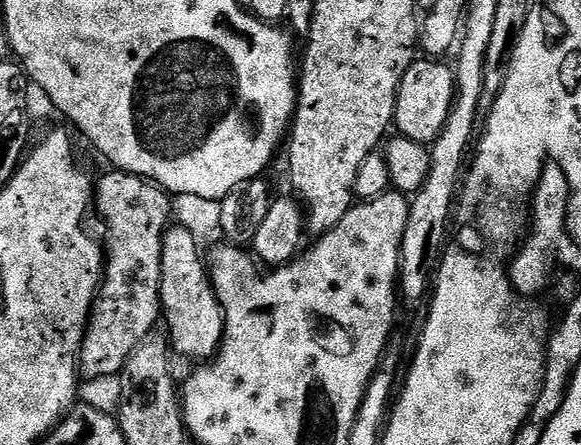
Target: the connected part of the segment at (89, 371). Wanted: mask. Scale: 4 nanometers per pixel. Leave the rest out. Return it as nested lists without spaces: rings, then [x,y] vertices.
[[[111,169],[110,174],[106,174],[102,179],[96,182],[96,210],[102,217],[102,222],[106,225],[106,242],[104,238],[104,273],[102,276],[102,285],[98,287],[98,297],[94,299],[94,308],[90,311],[90,321],[86,324],[86,335],[82,341],[80,351],[80,374],[83,379],[89,379],[100,376],[112,376],[113,374],[121,375],[125,368],[126,361],[132,356],[134,349],[143,341],[151,337],[153,326],[160,322],[162,313],[162,301],[158,295],[160,288],[160,252],[162,251],[162,237],[172,222],[171,215],[171,195],[163,190],[161,186],[154,182],[149,182],[146,178],[137,178],[135,174],[125,174],[123,170]]]

